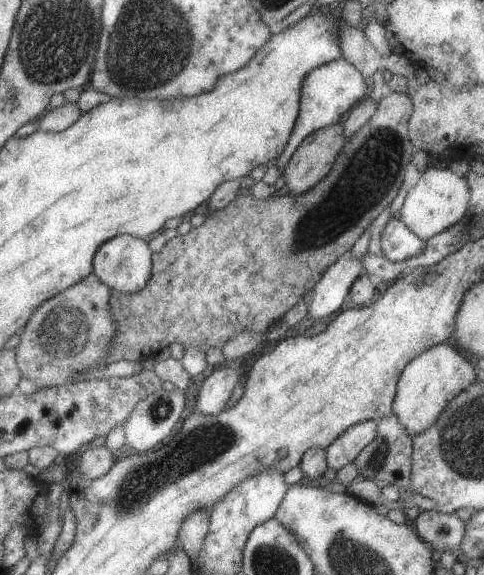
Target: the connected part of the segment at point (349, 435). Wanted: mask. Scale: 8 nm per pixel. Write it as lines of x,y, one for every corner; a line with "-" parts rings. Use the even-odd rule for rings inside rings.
367,420
348,427
325,448
327,468
334,471
354,462
361,450
374,440
376,421

